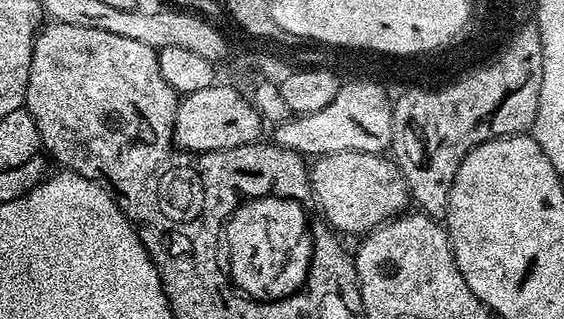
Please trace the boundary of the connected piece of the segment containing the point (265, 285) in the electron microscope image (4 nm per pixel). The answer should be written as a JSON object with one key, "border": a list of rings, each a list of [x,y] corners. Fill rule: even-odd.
{"border":[[[264,195],[260,199],[244,199],[232,212],[226,224],[226,271],[237,291],[250,299],[267,301],[285,299],[300,290],[312,264],[312,233],[310,219],[304,216],[303,202],[278,195]]]}

